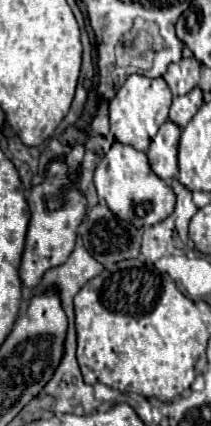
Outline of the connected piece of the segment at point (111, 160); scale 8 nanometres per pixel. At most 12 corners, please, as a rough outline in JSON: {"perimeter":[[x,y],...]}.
{"perimeter":[[115,141],[98,197],[139,229],[169,217],[173,189],[143,151]]}

